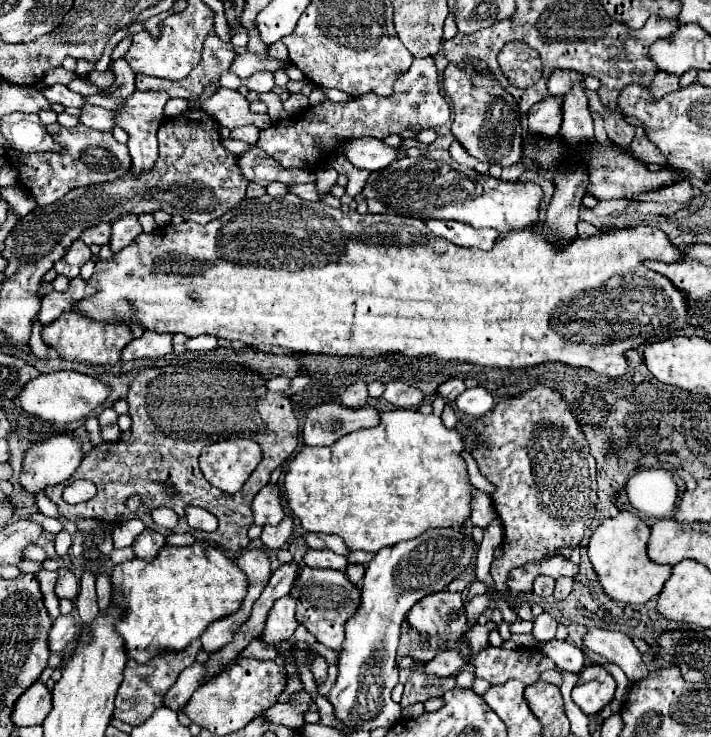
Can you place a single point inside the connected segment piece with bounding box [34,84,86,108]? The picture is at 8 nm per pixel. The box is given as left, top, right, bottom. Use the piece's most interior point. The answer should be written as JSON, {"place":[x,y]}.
{"place":[63,95]}

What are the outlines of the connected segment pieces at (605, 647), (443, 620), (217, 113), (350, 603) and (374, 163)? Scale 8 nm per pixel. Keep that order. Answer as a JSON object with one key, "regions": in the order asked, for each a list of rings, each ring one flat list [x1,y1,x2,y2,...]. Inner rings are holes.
{"regions":[[[588,630,584,636,584,644,588,650,604,656,608,662,618,664,630,682,640,682,648,676,648,668,642,662,642,654,632,644,632,640,620,632,610,630]],[[442,590,422,598,408,612,408,624,428,634,430,648,458,648,466,628,464,604,458,592]],[[218,88,210,98,202,102,202,110,212,114,212,118,228,130,248,124,254,124,256,128,262,130,272,125,268,114,252,114,248,110,248,102,238,90]],[[302,566,298,580,290,592,296,600,296,620,300,624,304,624,318,642,322,642,324,646,340,652,342,644,344,644,344,626,346,622,356,614,358,606,360,606,360,596,362,590,352,584,346,576,346,572,338,572,338,570,316,570,316,568,308,568]],[[354,138,344,144,344,154,356,168,374,172,390,166,398,158,398,148,388,146,378,138]]]}

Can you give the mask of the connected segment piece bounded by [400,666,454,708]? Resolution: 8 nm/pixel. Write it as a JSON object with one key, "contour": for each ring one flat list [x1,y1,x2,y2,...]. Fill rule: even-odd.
{"contour":[[420,666,414,668,414,674,412,678,406,682,406,688,404,688,404,694,402,694,402,700,400,700,400,706,406,708,410,704,416,704,416,702,424,702,428,698,434,698,434,696,442,696,446,690,450,690,454,686,454,678,436,678,436,676,426,676,422,672]]}

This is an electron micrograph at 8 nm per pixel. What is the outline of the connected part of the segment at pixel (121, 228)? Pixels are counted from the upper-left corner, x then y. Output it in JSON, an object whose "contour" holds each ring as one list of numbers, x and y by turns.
{"contour":[[124,214,116,222,112,222,112,238,110,238,110,248,114,252,120,252,122,248,130,246,134,238,142,234,140,222,136,214]]}

